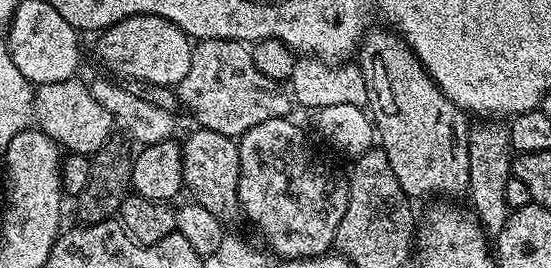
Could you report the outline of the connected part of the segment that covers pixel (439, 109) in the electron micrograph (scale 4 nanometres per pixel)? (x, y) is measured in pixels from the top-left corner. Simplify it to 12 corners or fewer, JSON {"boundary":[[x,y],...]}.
{"boundary":[[393,29],[356,54],[407,198],[467,193],[467,115]]}

